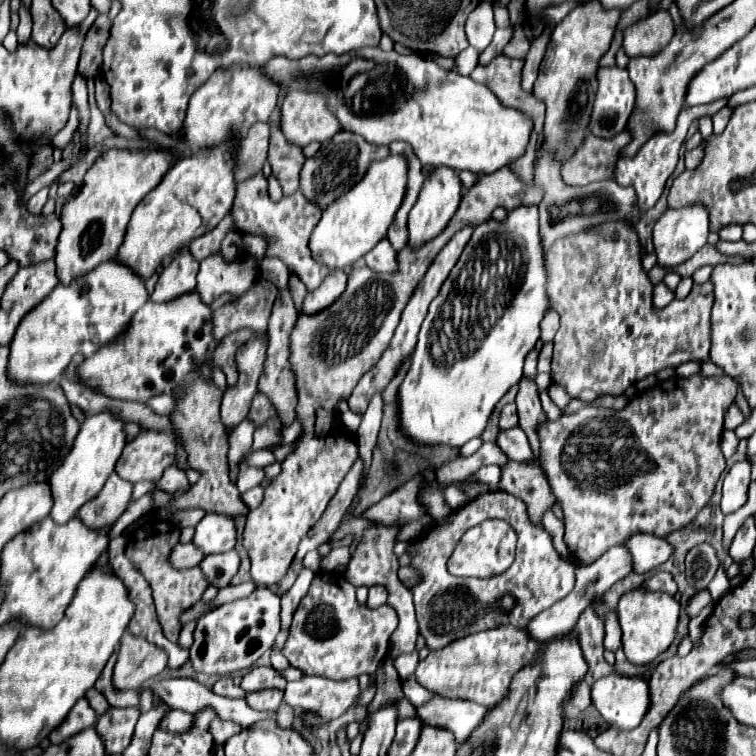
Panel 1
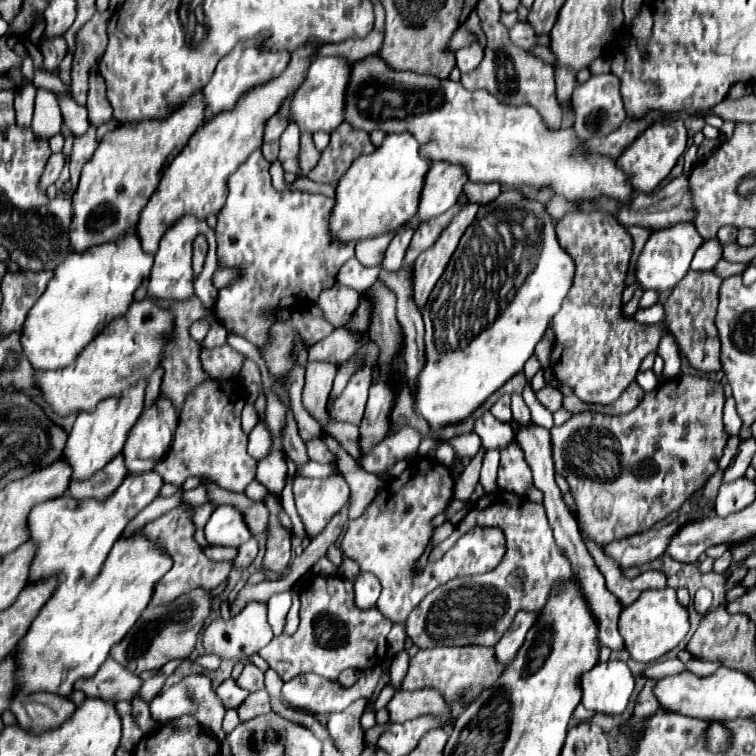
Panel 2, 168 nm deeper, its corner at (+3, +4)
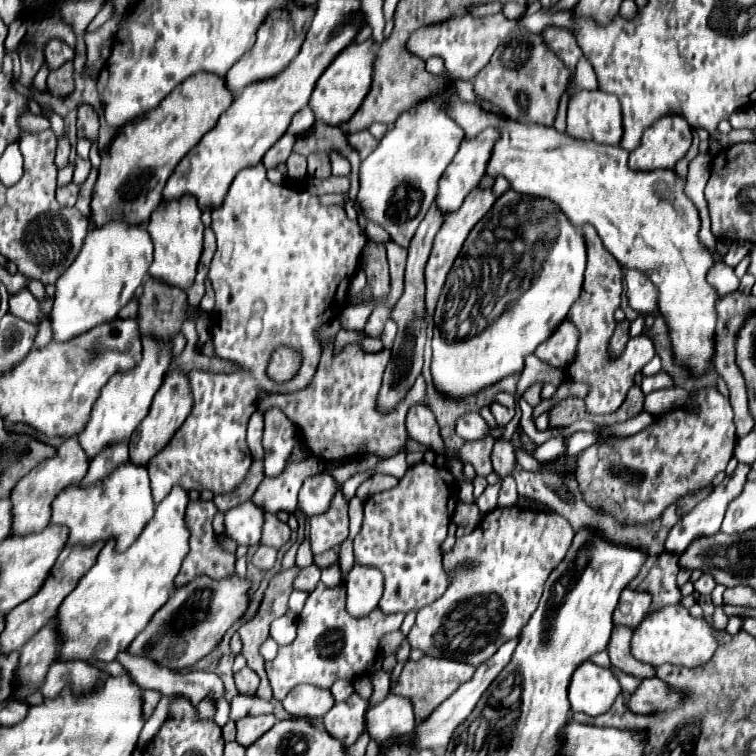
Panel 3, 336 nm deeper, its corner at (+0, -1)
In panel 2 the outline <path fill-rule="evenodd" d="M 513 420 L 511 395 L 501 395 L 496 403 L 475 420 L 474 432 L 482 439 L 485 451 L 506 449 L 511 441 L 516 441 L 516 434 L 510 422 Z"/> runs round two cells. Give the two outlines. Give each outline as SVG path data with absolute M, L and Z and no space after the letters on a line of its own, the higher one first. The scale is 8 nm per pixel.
M501 395L501 398L499 398L492 408L490 408L489 412L494 415L494 419L500 420L502 423L511 422L513 420L511 395Z
M485 411L480 418L475 420L474 432L482 439L485 451L506 449L511 441L516 441L516 434L510 422L502 423L494 419L494 415Z

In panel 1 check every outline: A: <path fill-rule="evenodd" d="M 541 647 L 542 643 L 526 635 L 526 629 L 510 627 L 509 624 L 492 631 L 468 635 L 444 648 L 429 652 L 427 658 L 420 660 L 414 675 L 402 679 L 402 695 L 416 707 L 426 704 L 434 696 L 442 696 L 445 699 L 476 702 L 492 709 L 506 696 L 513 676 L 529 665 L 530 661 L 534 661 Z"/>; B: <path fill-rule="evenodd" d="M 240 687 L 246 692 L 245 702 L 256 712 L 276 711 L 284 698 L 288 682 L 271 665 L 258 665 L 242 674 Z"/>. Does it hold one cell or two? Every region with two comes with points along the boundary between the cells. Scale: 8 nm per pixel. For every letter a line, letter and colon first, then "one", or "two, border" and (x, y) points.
A: two, border (414, 675), (414, 678), (423, 687), (435, 695)
B: two, border (283, 691), (281, 689), (266, 688), (246, 693)

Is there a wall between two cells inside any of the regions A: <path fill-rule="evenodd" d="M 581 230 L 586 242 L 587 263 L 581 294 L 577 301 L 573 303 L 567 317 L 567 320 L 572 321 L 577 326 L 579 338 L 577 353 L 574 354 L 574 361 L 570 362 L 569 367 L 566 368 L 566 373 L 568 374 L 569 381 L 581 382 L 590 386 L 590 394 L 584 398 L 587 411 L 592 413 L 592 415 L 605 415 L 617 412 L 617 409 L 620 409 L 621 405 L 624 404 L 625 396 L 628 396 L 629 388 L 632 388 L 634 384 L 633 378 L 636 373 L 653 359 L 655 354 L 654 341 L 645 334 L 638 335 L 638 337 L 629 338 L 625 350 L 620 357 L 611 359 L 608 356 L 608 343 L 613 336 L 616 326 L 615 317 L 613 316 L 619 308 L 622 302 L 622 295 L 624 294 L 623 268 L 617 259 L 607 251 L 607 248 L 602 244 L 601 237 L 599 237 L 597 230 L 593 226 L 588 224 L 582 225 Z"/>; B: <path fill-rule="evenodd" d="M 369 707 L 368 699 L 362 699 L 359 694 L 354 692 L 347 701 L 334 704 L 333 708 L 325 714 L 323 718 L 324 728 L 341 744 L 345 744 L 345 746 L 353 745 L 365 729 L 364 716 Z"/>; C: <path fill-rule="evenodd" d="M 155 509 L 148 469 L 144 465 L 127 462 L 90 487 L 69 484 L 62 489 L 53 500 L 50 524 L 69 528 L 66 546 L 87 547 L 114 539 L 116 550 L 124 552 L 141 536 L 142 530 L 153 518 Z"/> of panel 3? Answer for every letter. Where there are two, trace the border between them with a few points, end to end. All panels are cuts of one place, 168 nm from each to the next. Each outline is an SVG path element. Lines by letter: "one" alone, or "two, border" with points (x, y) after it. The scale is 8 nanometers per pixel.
A: one
B: one
C: one

